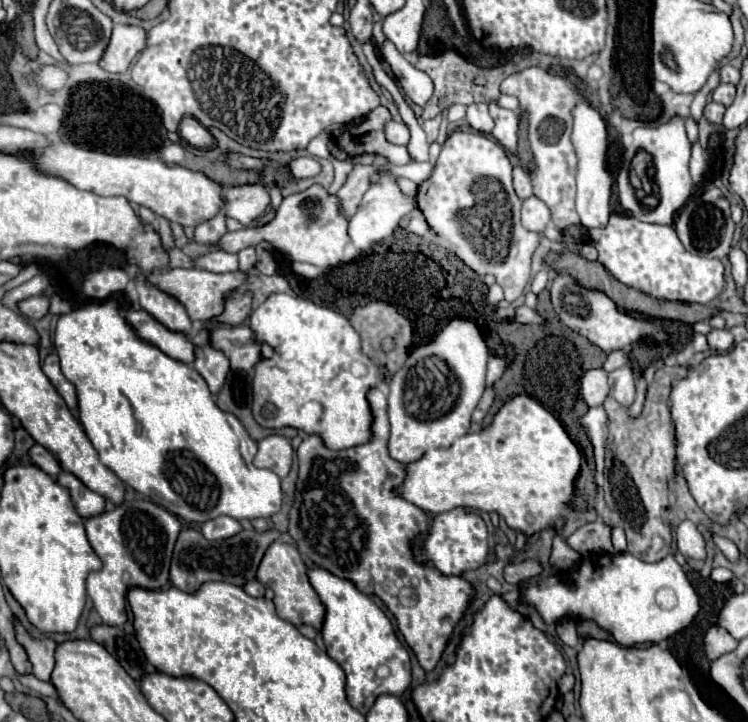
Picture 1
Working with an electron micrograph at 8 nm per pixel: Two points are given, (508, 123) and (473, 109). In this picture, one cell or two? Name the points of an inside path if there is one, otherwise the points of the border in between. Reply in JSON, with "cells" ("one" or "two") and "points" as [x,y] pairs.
{"cells":"two","points":[[489,104],[489,113],[495,122],[495,126],[492,130],[491,135]]}

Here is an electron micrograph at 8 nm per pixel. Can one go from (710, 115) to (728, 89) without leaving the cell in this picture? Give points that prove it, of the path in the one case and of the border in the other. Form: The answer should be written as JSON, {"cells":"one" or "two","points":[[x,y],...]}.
{"cells":"two","points":[[709,99],[714,102],[719,102],[721,105],[724,105],[726,107]]}

